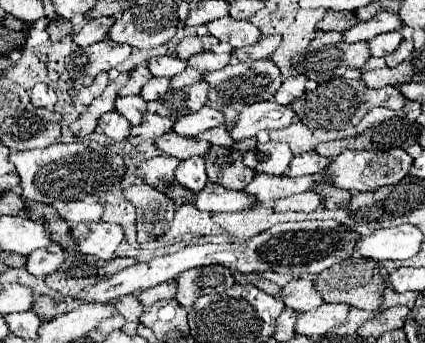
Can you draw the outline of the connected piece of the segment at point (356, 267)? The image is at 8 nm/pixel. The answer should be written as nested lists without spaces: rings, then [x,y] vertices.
[[[353,256],[349,260],[343,260],[321,274],[315,276],[315,290],[321,294],[321,298],[329,304],[349,304],[361,310],[377,310],[381,304],[381,288],[387,286],[387,276],[379,274],[379,264],[361,256]]]

